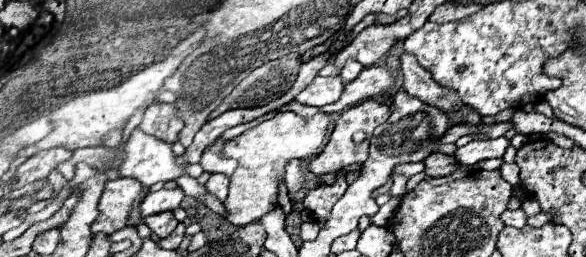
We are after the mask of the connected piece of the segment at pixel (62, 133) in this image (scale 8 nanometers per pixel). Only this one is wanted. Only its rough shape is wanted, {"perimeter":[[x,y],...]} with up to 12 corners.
{"perimeter":[[148,65],[118,87],[92,91],[50,113],[54,131],[24,149],[100,147],[148,99],[174,103],[162,81]]}

